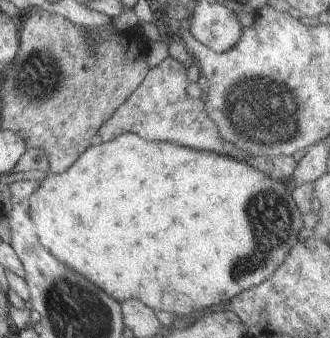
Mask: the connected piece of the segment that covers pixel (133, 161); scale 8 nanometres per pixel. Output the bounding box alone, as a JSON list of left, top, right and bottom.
[30,132,304,316]

